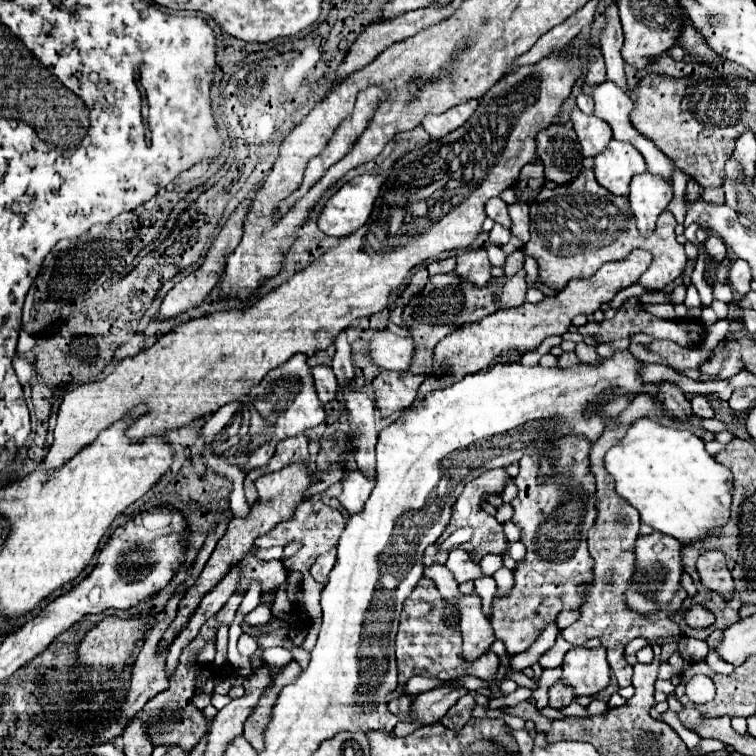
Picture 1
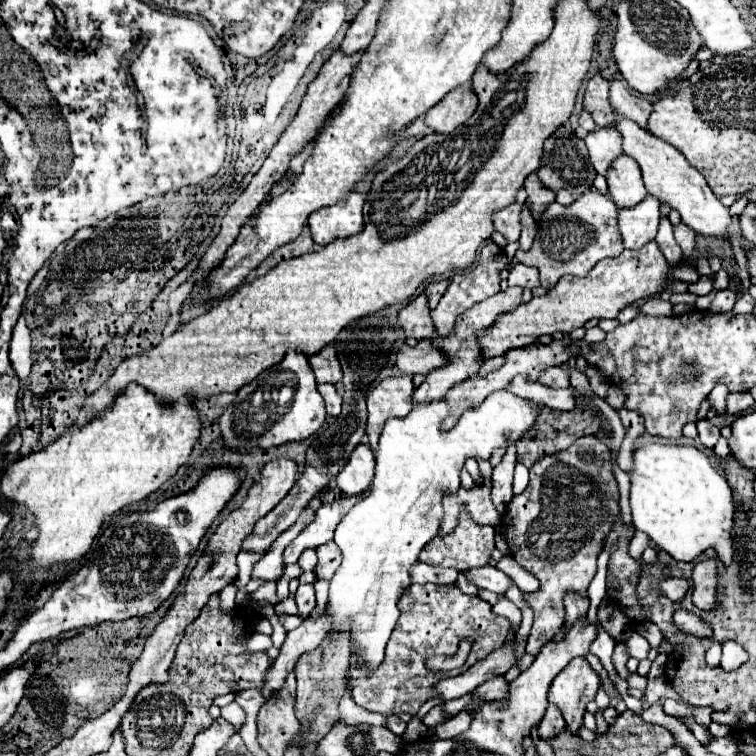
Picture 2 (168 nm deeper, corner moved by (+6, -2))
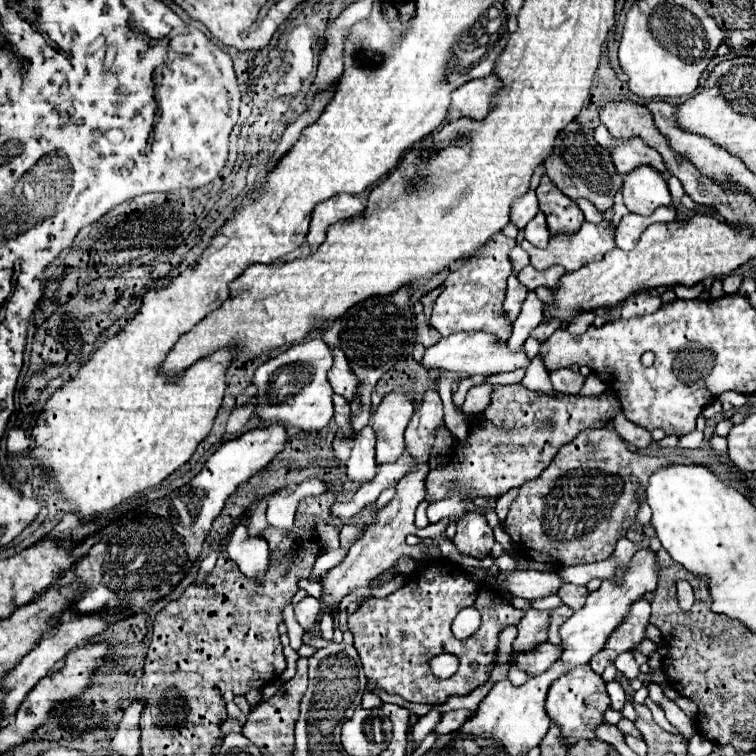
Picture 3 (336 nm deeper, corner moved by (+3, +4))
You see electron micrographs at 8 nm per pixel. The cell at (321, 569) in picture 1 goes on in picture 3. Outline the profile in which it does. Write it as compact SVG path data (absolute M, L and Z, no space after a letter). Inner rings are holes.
M307 596L303 602L295 604L295 620L305 632L313 632L315 624L319 622L319 602L313 596Z

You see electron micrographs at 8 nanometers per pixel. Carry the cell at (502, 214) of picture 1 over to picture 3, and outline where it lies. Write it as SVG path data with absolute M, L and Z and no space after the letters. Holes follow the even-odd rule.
M529 190L527 194L519 196L511 204L511 222L521 230L527 226L527 222L539 212L535 190Z

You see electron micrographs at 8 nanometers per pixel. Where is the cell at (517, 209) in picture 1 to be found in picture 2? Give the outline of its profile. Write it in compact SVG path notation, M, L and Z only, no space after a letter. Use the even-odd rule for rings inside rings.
M522 208L522 214L520 214L520 226L522 226L522 232L520 232L520 248L522 250L528 250L532 246L532 240L536 236L536 222L530 214L528 208Z

